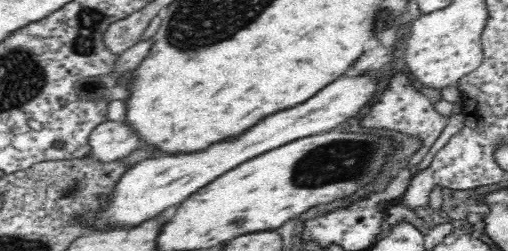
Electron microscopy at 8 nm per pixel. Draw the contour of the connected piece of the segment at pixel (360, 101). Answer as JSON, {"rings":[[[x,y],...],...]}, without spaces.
{"rings":[[[365,74],[343,77],[339,81],[329,83],[325,89],[321,89],[315,97],[307,99],[305,103],[265,117],[261,123],[256,123],[251,129],[235,136],[235,139],[211,144],[198,152],[145,158],[121,175],[116,187],[113,187],[113,191],[108,194],[106,207],[83,211],[76,216],[75,222],[87,226],[89,233],[109,230],[109,227],[138,226],[145,220],[153,219],[172,205],[179,205],[189,195],[207,186],[219,175],[227,173],[249,159],[256,158],[257,155],[296,139],[329,131],[331,127],[337,127],[343,121],[349,123],[351,117],[355,117],[363,107],[371,103],[377,91],[379,91],[379,79],[371,79],[371,77],[367,79]]]}

